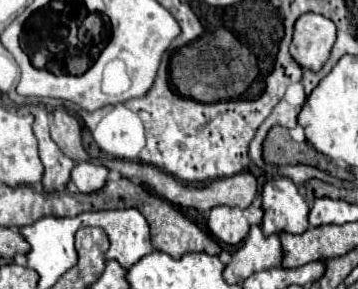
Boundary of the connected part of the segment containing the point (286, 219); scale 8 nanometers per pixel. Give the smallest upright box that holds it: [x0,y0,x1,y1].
[260,177,310,235]

